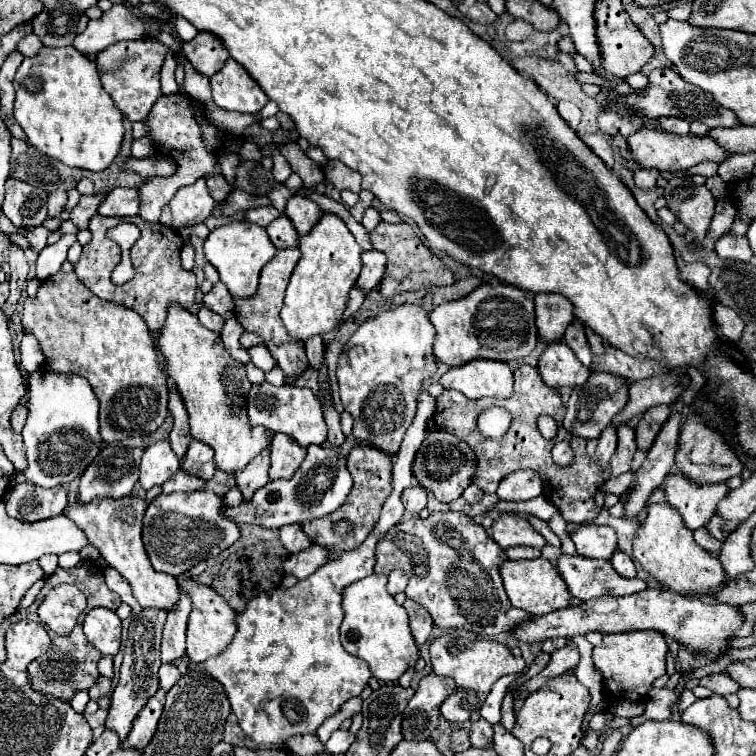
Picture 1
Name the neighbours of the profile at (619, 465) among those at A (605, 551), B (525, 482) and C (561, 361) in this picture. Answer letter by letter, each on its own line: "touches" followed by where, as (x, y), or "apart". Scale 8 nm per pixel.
A: apart
B: apart
C: apart

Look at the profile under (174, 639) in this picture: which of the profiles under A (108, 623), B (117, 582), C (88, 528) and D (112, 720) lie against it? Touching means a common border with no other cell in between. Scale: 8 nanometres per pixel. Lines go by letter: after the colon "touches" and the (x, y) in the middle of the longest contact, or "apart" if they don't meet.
A: apart
B: apart
C: touches (176, 601)
D: touches (161, 637)

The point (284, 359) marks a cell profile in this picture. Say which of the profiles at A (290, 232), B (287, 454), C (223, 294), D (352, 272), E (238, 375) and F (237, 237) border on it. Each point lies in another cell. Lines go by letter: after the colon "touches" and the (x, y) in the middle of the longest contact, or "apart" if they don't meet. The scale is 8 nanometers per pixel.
A: touches (288, 247)
B: apart
C: touches (233, 305)
D: touches (283, 301)
E: apart
F: touches (259, 279)

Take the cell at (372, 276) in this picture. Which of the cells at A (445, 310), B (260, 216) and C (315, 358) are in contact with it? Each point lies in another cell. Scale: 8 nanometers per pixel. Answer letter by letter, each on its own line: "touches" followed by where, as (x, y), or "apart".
A: apart
B: apart
C: apart

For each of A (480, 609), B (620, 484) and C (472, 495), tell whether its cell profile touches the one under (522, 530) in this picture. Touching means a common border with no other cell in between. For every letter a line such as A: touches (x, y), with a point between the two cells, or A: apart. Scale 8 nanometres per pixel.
A: touches (496, 543)
B: apart
C: apart

